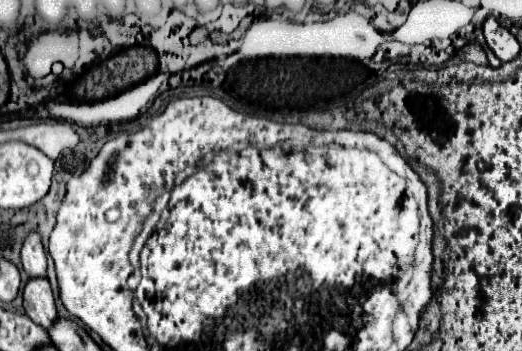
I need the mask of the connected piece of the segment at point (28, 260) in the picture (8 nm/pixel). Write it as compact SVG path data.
M29 232L29 236L25 238L25 244L21 248L21 264L31 278L39 278L39 276L43 278L45 276L47 260L45 260L41 236L37 236L37 232Z

